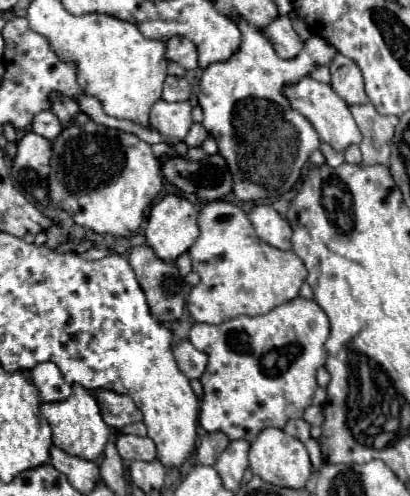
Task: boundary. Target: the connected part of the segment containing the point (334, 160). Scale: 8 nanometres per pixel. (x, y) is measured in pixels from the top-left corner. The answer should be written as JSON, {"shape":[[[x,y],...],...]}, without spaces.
{"shape":[[[321,141],[321,145],[319,145],[319,151],[325,155],[325,161],[327,161],[327,165],[331,165],[331,167],[339,167],[339,165],[345,161],[341,151],[335,151],[331,145],[327,145],[327,143],[323,143],[323,141]]]}

